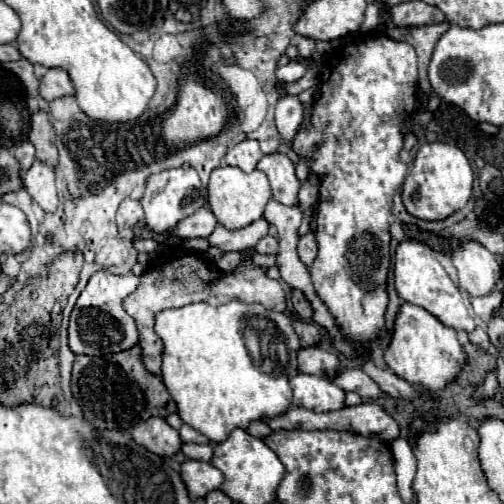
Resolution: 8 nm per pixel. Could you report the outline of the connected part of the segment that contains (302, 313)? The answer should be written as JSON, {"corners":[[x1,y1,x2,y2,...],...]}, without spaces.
{"corners":[[292,291,292,307,296,311,296,315,304,321,312,321,312,315,314,315,314,309,310,305,310,301,304,297,302,291]]}

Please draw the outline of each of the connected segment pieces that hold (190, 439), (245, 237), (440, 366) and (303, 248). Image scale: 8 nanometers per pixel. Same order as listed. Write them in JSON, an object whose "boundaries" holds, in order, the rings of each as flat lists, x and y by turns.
{"boundaries":[[[182,425,178,433,180,433,180,439,182,439,184,443,210,443,204,435,200,435,198,431,194,431,194,429,188,427,188,425]],[[264,217,242,229,226,229,224,225,218,225,208,237,208,243,220,251,242,251,254,247,264,235,268,235,268,229,270,223]],[[402,303,392,343,388,345,384,359,398,377,428,391,444,389,458,377,458,373,466,365,466,353,458,341,456,331,444,327,434,315,412,303]],[[306,233,298,239,298,257,300,261,310,267,312,261,316,259,316,253,318,253,318,247,316,247,316,237,314,233]]]}

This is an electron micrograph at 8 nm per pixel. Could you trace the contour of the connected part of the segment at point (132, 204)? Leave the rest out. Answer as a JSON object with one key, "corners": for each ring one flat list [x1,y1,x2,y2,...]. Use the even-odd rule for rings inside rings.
{"corners":[[124,199,118,207,118,213,116,213,116,223,118,227,134,227,140,219,144,217,144,211,142,211,142,205,140,201,134,201,134,199]]}

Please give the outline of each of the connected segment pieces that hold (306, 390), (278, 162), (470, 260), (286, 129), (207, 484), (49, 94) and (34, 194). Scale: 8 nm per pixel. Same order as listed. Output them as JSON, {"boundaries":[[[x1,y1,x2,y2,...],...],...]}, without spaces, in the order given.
{"boundaries":[[[296,375,290,379,294,391,294,405,308,407,310,411,334,411,344,407,346,393,326,377]],[[282,153,266,155,260,159,256,167,268,175,272,185,272,195,276,201,284,205,298,205,300,181,296,177,294,163,286,155]],[[474,239,454,241,452,263,458,269,460,289,472,297,488,295,502,277,502,267,496,257]],[[284,95,278,105,276,105,276,127,278,127,278,135,292,145,294,135,300,131,304,123,304,107,300,103,298,97,292,95]],[[192,459,182,463,180,475,190,493,190,499,206,497,210,491,218,489,224,481,222,471,212,467,212,463,202,463,202,461,192,461]],[[48,69,48,73,40,79,40,95,46,101,54,101,64,95,74,95,72,81,64,69]],[[34,161,34,165,24,175,24,189,46,213,54,213,58,209,58,195,56,195,52,165]]]}

